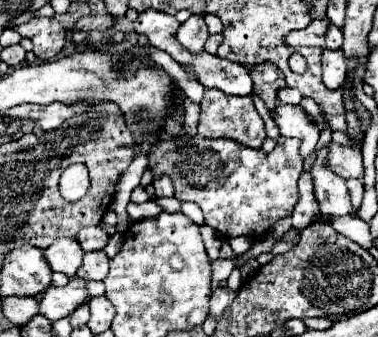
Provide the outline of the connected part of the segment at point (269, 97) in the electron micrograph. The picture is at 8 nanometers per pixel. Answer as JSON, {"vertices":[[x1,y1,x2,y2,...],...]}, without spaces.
{"vertices":[[253,67,253,69,251,69,251,79,253,79,253,95,257,95,259,99,263,99,269,111,271,111,277,103,281,103,277,95,279,95,279,91,281,91,283,87,287,87,283,77,277,77,275,81,265,81,265,79,263,79,263,73,257,71,257,67]]}

